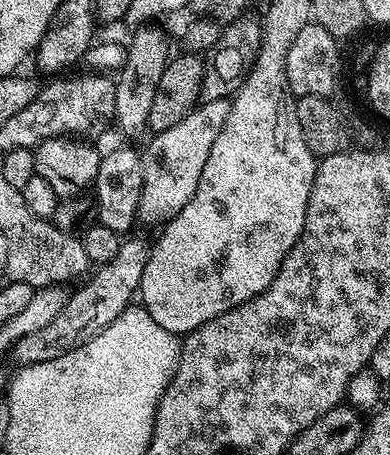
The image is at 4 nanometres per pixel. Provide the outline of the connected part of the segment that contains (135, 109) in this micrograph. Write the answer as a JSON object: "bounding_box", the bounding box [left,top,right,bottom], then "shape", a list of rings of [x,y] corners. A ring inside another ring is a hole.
{"bounding_box":[114,26,169,136],"shape":[[[139,26],[131,36],[131,44],[126,45],[124,64],[118,69],[115,81],[115,119],[114,123],[127,136],[139,135],[148,127],[149,110],[153,110],[153,97],[157,95],[157,86],[161,83],[161,74],[169,59],[167,36],[159,28]]]}

